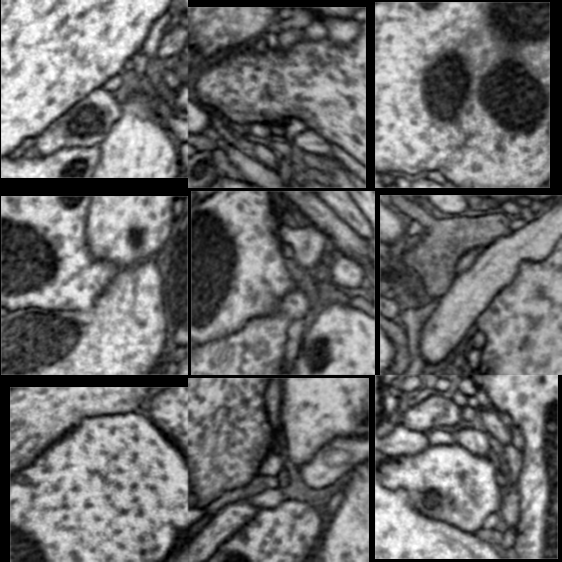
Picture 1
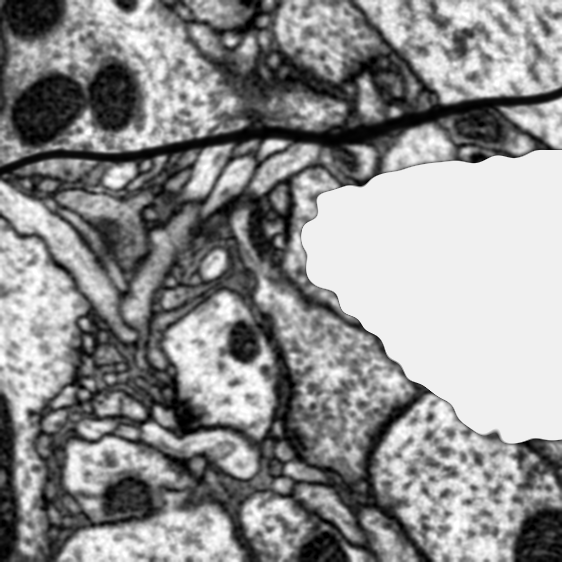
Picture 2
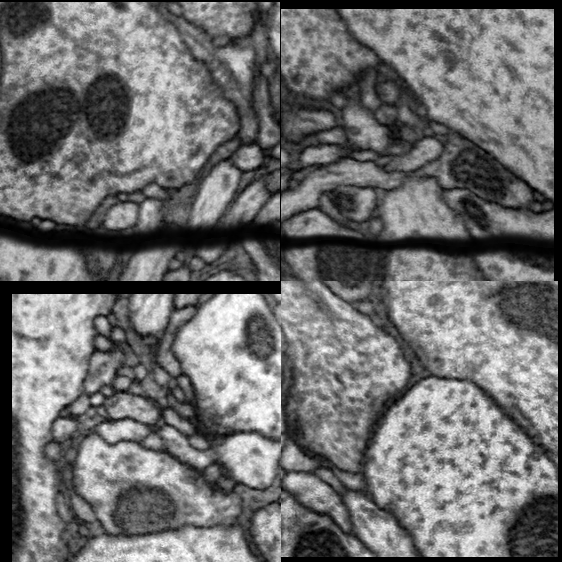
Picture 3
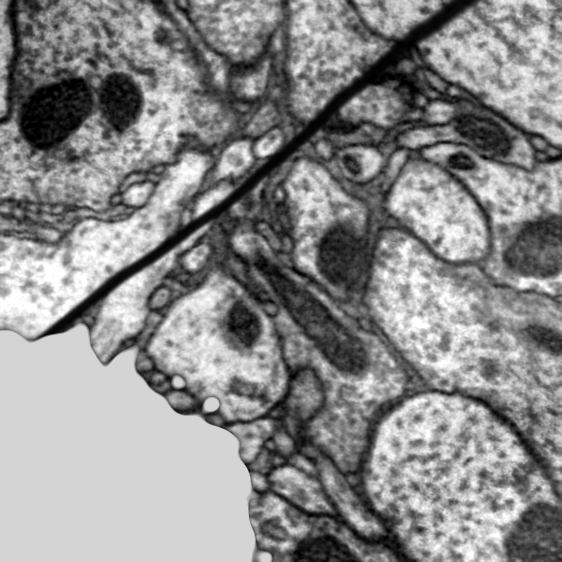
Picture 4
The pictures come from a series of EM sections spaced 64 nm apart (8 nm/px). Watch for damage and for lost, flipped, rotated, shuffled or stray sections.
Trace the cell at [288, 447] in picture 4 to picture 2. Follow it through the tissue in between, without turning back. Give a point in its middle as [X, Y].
[297, 469]

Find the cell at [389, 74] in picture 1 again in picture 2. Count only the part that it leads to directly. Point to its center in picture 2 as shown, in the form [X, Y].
[101, 85]

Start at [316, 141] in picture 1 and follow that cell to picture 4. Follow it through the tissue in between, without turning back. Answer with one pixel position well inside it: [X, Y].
[270, 144]

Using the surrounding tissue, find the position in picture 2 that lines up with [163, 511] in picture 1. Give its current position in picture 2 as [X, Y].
[406, 488]

